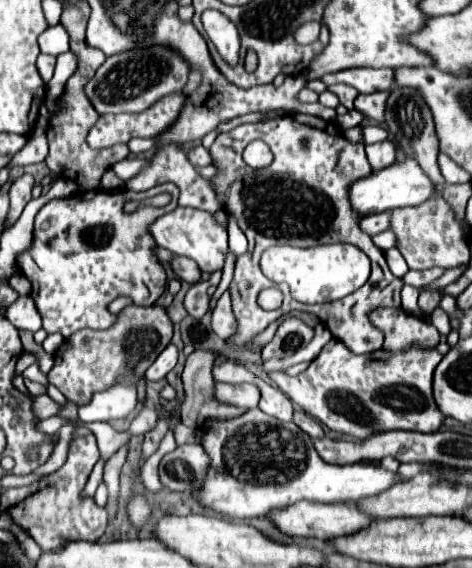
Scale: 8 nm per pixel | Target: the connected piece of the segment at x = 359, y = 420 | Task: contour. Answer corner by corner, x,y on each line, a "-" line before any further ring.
331,340
321,354
297,376
271,372
271,380
309,416
321,420
327,428
367,440
371,434
389,430
407,432
437,432
445,416
439,412
433,398
433,370
441,362
441,354
433,350
405,350
399,354
379,350
357,356
341,340

